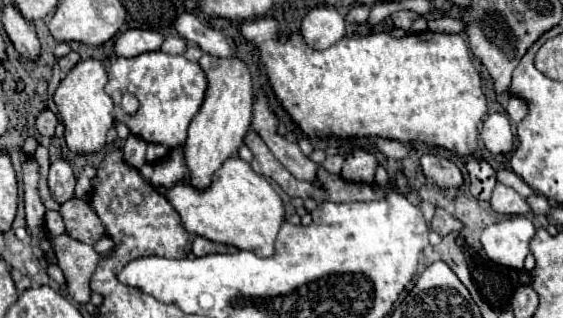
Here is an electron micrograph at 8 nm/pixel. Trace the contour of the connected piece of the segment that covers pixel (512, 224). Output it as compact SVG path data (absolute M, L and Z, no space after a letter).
M516 215L494 225L488 225L482 233L482 247L486 255L504 267L522 269L524 259L530 253L530 241L536 233L534 223L524 217Z

